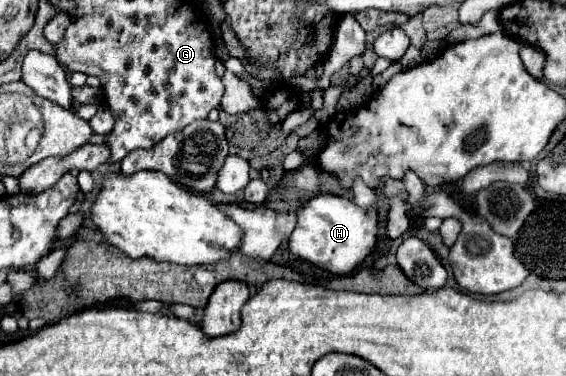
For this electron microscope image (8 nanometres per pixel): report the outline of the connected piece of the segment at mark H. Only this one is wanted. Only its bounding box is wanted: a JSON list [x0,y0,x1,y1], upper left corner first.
[289,194,379,276]

